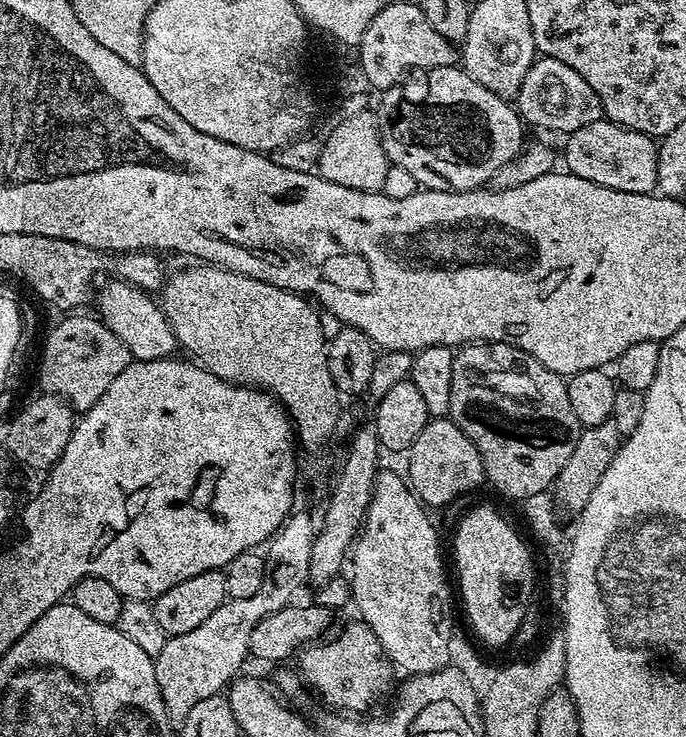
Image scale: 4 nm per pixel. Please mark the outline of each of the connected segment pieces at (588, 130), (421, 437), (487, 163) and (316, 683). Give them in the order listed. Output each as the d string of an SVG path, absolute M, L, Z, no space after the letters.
M601 118L598 122L590 122L590 126L567 133L565 140L568 141L564 144L563 167L573 176L630 194L652 194L657 191L658 144L653 137Z
M432 418L414 438L411 448L406 453L408 472L406 480L413 492L425 505L437 510L458 498L459 495L475 493L475 488L485 483L484 463L470 438L450 418Z
M460 66L430 68L426 74L409 75L393 88L383 89L379 96L380 105L375 105L374 111L382 150L386 150L389 164L402 166L402 170L409 172L424 190L465 192L485 187L492 175L513 160L526 143L526 125L515 107L494 94L494 90L486 90L482 82L474 82L474 78L470 78L470 74L466 74Z
M363 622L350 625L348 632L331 636L308 645L299 653L299 675L307 687L309 684L328 703L329 709L339 710L344 714L367 713L364 711L374 707L376 700L387 694L388 687L389 692L393 687L393 665L385 655L385 650L375 637L374 631Z

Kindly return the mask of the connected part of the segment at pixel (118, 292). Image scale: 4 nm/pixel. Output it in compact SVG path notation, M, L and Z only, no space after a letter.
M111 278L104 285L99 285L94 296L94 304L100 307L99 319L104 325L130 350L133 360L166 360L177 351L176 335L170 330L170 322L166 314L160 309L159 303L152 300L147 291L137 288L135 284L119 278Z

